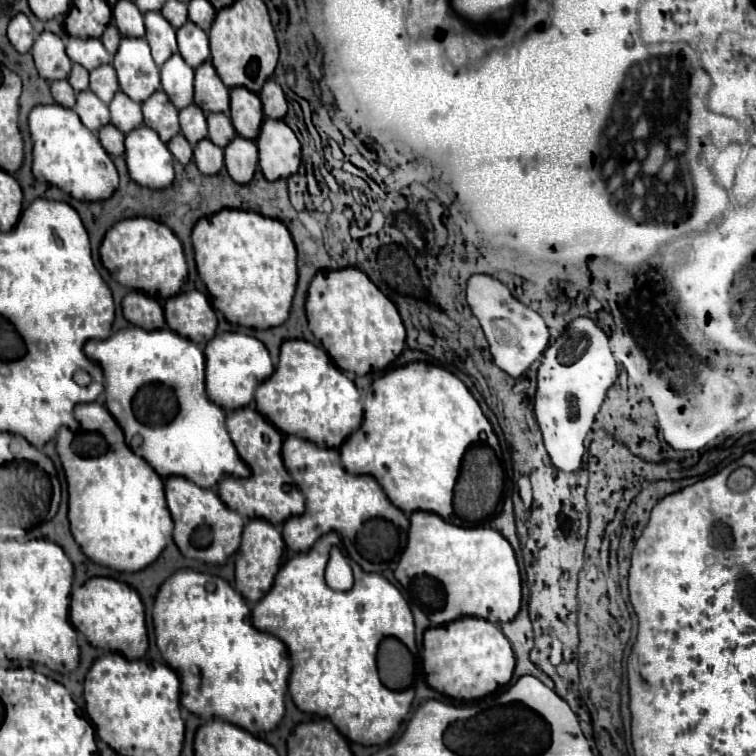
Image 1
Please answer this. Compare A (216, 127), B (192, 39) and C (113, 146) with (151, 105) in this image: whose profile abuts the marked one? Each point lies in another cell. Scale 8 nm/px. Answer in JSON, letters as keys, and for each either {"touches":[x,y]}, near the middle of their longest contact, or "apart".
{"A":"apart","B":"apart","C":"apart"}

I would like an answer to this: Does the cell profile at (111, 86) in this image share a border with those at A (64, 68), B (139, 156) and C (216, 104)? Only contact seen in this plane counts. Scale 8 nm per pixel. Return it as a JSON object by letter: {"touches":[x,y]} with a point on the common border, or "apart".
{"A":"apart","B":"apart","C":"apart"}

